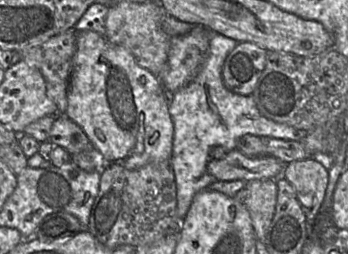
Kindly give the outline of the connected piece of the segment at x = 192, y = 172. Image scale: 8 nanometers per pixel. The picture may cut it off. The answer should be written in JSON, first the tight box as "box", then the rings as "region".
{"box":[169,32,307,219],"region":[[[212,32],[209,53],[199,73],[190,83],[170,95],[169,113],[174,126],[171,166],[176,184],[177,216],[181,219],[187,214],[194,195],[217,180],[207,171],[211,147],[222,146],[228,151],[233,150],[238,139],[246,134],[301,140],[307,133],[264,117],[252,95],[239,95],[225,87],[223,65],[238,43],[232,38]]]}

